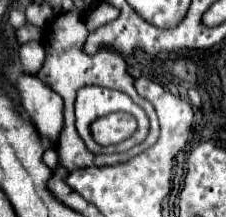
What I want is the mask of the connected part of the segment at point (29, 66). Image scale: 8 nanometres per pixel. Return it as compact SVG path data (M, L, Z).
M29 41L29 43L21 45L19 57L21 57L21 67L23 67L23 71L35 75L35 73L39 71L39 67L43 65L43 59L45 59L43 43L41 43L41 41Z

